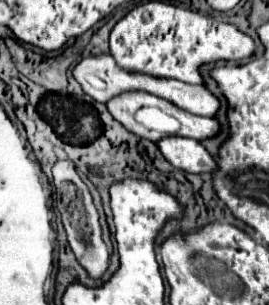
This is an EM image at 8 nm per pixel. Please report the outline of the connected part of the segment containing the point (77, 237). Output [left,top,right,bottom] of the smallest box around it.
[52,160,110,280]

